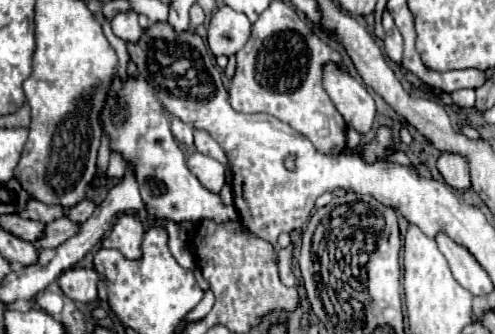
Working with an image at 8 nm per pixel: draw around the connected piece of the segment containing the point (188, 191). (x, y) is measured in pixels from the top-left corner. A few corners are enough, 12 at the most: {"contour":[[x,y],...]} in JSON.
{"contour":[[114,79],[100,119],[150,217],[244,225],[188,171],[154,89]]}

